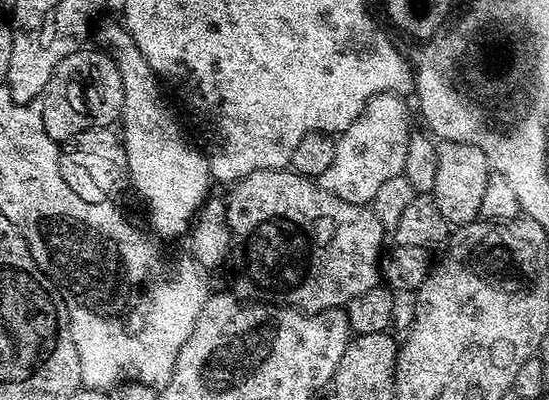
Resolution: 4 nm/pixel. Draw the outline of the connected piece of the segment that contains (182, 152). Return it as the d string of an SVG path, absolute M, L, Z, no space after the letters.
M115 21L100 27L98 44L108 45L103 47L109 50L109 56L115 60L115 66L121 71L121 136L127 155L129 181L130 184L135 184L140 199L147 204L147 213L151 216L157 232L176 229L177 232L186 234L188 223L186 225L175 217L194 218L208 200L211 185L213 186L208 154L204 150L203 154L197 146L187 142L182 127L175 122L170 107L163 102L163 93L159 90L160 78L153 71L153 67L149 67L145 55L141 55L141 51L135 46L133 35L126 25Z

